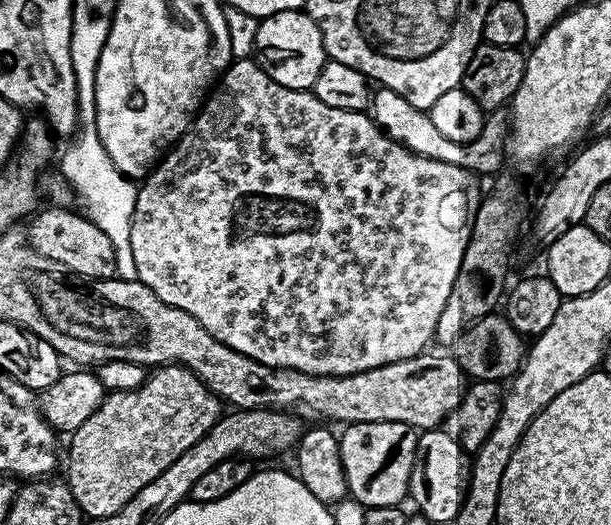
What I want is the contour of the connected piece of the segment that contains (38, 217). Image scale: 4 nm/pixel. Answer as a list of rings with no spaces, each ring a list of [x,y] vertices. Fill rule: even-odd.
[[[48,205],[45,211],[37,210],[31,216],[32,224],[26,227],[30,246],[42,253],[42,257],[50,257],[50,261],[58,261],[58,265],[66,265],[68,271],[86,279],[115,279],[114,245],[110,245],[106,233],[102,233],[102,229],[98,229],[87,215],[75,215],[68,209],[64,205]]]

